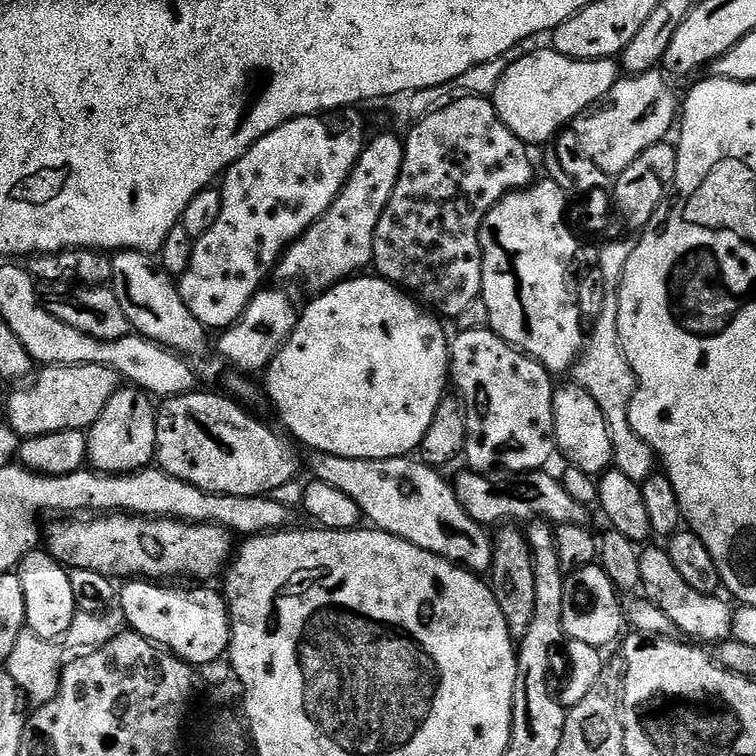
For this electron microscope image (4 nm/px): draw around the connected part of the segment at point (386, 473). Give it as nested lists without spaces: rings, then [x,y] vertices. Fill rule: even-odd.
[[[323,454],[313,455],[311,475],[317,480],[327,482],[342,490],[342,494],[354,498],[360,507],[360,515],[365,521],[368,520],[373,529],[388,532],[391,536],[402,538],[414,546],[418,546],[427,552],[433,552],[444,560],[450,560],[453,564],[460,565],[477,574],[484,574],[492,566],[492,536],[487,532],[485,525],[474,522],[470,514],[458,502],[455,487],[448,484],[440,477],[437,469],[421,462],[416,458],[390,458],[389,460],[363,460],[362,458],[342,458],[341,456],[326,456]]]

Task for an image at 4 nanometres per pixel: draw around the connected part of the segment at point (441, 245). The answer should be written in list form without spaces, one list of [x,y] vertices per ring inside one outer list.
[[[467,94],[461,95],[459,98],[461,100],[455,100],[455,98],[449,99],[443,106],[429,112],[427,116],[417,119],[415,123],[413,123],[416,125],[413,126],[412,133],[410,133],[409,136],[406,136],[406,139],[404,140],[404,161],[402,162],[402,174],[398,178],[398,186],[394,186],[394,194],[390,194],[390,202],[382,214],[382,222],[378,222],[378,230],[376,231],[376,237],[374,238],[374,254],[372,255],[375,271],[379,273],[383,279],[388,280],[391,284],[403,288],[405,292],[411,294],[417,301],[419,301],[421,305],[427,306],[433,313],[439,314],[441,317],[448,316],[448,318],[454,318],[458,314],[462,314],[462,310],[469,308],[478,298],[478,278],[482,274],[482,246],[480,245],[480,227],[486,218],[486,214],[497,204],[499,200],[503,198],[503,196],[509,196],[511,192],[518,192],[522,188],[527,188],[528,185],[533,183],[534,180],[534,175],[532,176],[532,160],[530,157],[528,157],[528,152],[530,152],[529,145],[520,141],[518,137],[516,137],[515,134],[513,134],[508,127],[502,123],[502,121],[498,118],[496,108],[493,106],[491,99],[483,96],[469,96]]]

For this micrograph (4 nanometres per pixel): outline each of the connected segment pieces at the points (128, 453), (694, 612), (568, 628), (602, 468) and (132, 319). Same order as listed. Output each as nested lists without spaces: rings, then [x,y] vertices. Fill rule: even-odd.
[[[121,386],[106,402],[106,410],[87,429],[88,459],[91,467],[101,474],[123,476],[125,472],[139,472],[156,459],[157,405],[149,393],[135,386]]]
[[[645,547],[640,554],[640,588],[643,595],[651,600],[654,606],[658,606],[658,610],[662,610],[662,614],[666,614],[670,622],[674,622],[677,633],[685,632],[689,641],[699,642],[704,646],[715,646],[721,640],[729,639],[732,635],[733,609],[728,608],[727,602],[720,600],[719,595],[707,596],[692,589],[684,581],[682,574],[674,570],[674,562],[670,562],[667,547],[647,548]]]
[[[599,563],[575,568],[565,575],[562,626],[568,640],[586,642],[586,646],[594,646],[601,650],[607,649],[607,644],[614,643],[616,639],[616,643],[621,639],[625,631],[623,628],[626,628],[626,612],[622,607],[622,596]]]
[[[575,382],[553,391],[552,409],[554,410],[555,442],[559,455],[562,454],[571,467],[582,470],[591,476],[603,475],[613,463],[613,443],[610,442],[609,427],[606,418],[598,407],[598,402],[589,392]]]
[[[127,250],[117,251],[112,256],[110,287],[122,310],[126,310],[129,325],[139,335],[153,340],[155,344],[161,344],[163,348],[170,348],[185,358],[193,358],[192,356],[203,350],[209,333],[182,302],[177,281],[169,276],[163,267],[158,266],[151,255]]]

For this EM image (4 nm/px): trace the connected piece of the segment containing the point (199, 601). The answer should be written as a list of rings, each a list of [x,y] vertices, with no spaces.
[[[132,578],[127,581],[128,584],[125,588],[121,587],[118,592],[118,606],[124,611],[124,622],[125,625],[131,631],[136,632],[142,638],[146,638],[149,642],[154,645],[157,645],[169,652],[173,656],[178,657],[180,660],[185,660],[187,664],[193,666],[203,666],[206,664],[216,664],[220,662],[220,659],[223,661],[228,655],[228,646],[232,642],[232,615],[228,613],[228,601],[223,593],[223,591],[217,590],[216,592],[212,589],[212,586],[192,586],[196,588],[172,588],[176,586],[169,586],[164,582],[153,582],[147,578]]]

